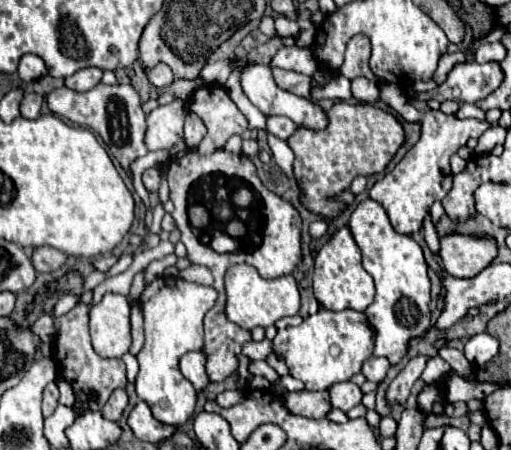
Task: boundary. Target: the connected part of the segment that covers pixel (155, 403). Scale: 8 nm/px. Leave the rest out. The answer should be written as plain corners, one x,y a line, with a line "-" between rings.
161,276
149,282
139,296
145,316
145,344
137,354
139,376
135,382
137,396
145,400
153,416
171,426
183,426
195,410
197,390
179,372
179,358
203,346
203,318
215,306
217,292
213,286
187,282
183,278

